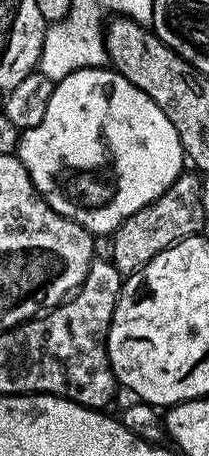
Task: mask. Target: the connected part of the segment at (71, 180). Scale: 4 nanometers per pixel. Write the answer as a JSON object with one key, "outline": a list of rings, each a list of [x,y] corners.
{"outline":[[[109,66],[84,68],[78,72],[72,72],[67,78],[56,81],[54,92],[47,102],[46,113],[43,114],[42,122],[33,129],[27,129],[23,132],[17,145],[16,155],[19,157],[21,165],[27,170],[27,174],[37,188],[38,194],[47,202],[47,206],[51,206],[51,210],[55,210],[63,218],[83,226],[91,234],[98,234],[97,232],[112,234],[116,232],[123,221],[131,218],[131,214],[143,210],[143,206],[158,200],[181,177],[181,173],[187,164],[185,151],[182,150],[179,142],[179,134],[175,130],[175,126],[171,126],[171,122],[167,122],[167,114],[163,114],[163,110],[159,110],[159,106],[155,106],[155,102],[151,102],[151,98],[147,98],[147,94],[143,94],[143,90],[131,86],[131,82],[127,82],[127,78],[123,78],[123,74],[114,72],[112,67]]]}

